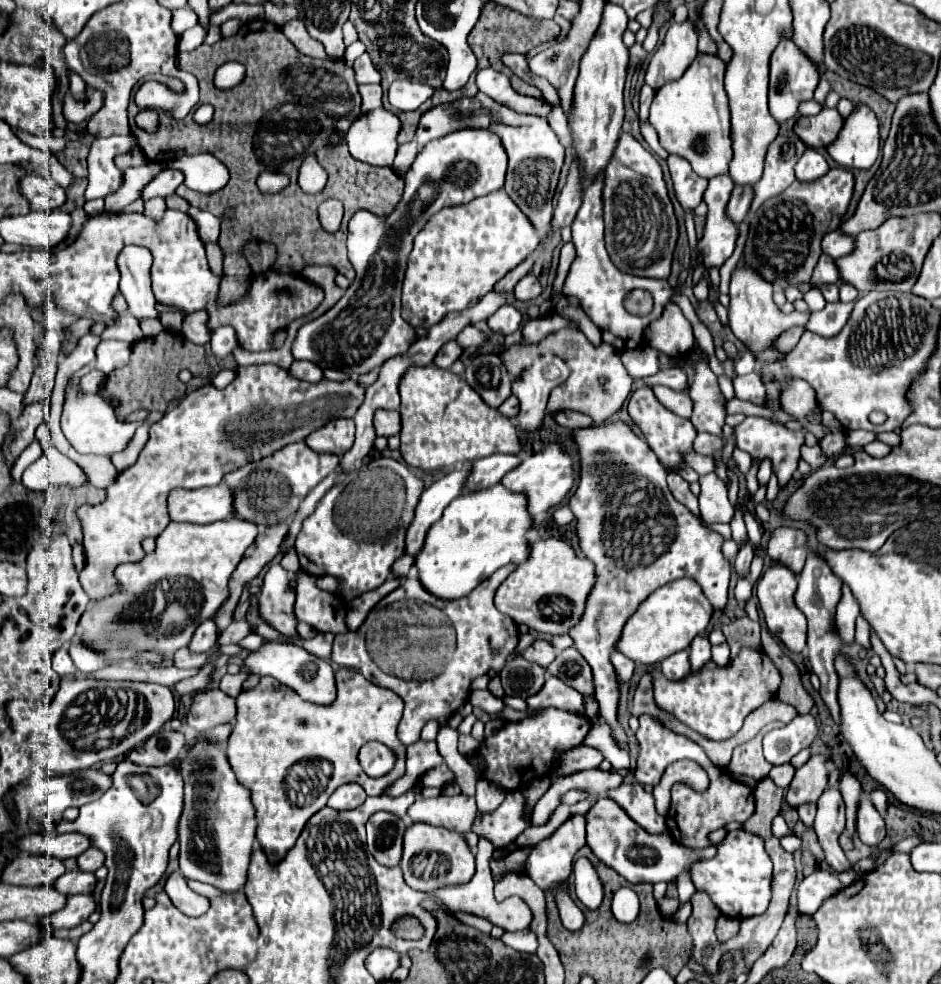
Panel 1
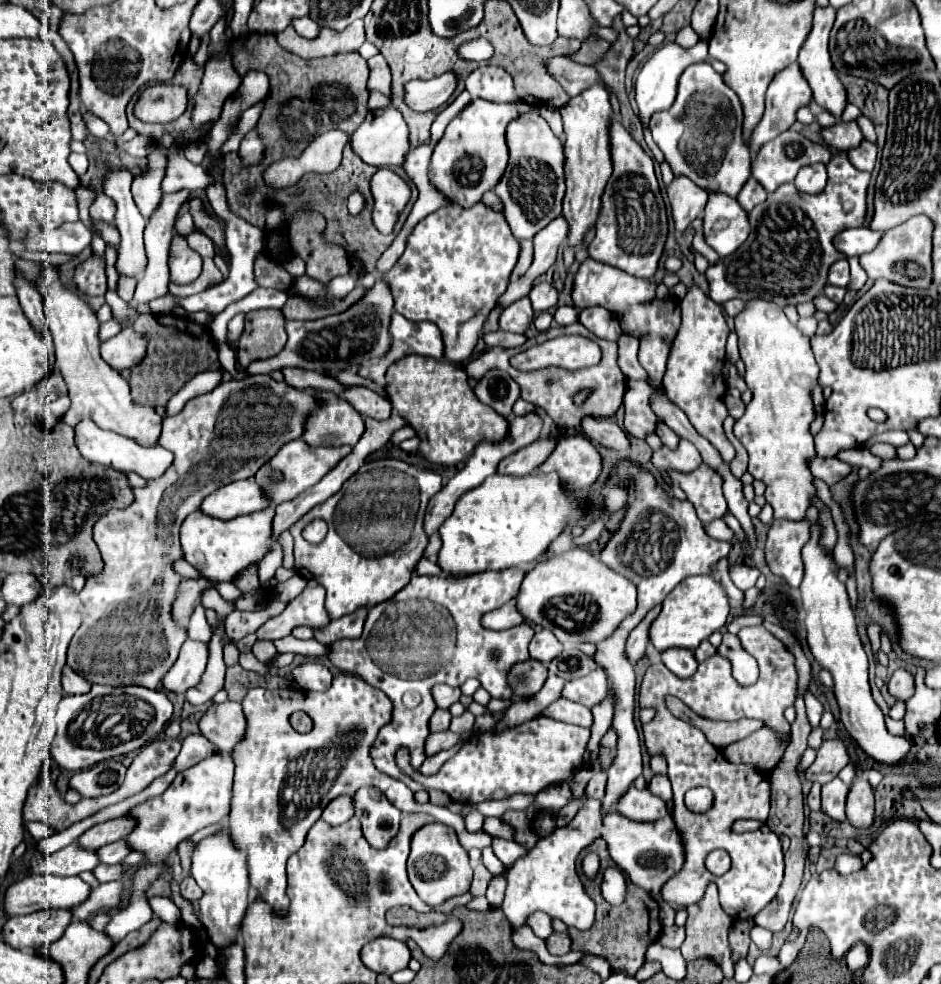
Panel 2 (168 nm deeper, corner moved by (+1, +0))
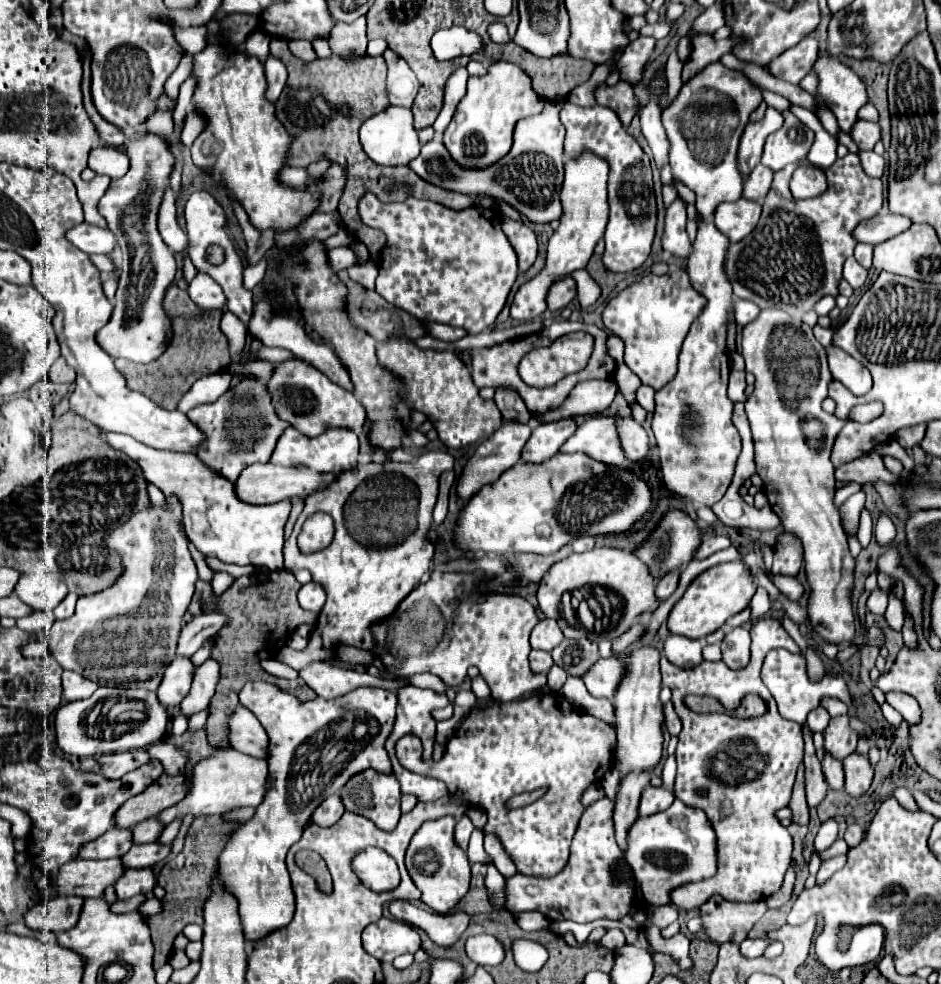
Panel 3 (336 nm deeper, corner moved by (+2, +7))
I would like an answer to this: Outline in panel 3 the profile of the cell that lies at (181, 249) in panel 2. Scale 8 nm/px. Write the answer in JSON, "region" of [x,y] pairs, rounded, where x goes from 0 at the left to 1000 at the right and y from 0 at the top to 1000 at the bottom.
{"region":[[[210,276],[210,280],[202,287],[200,299],[203,305],[217,316],[234,315],[238,313],[238,297],[236,293],[221,280]]]}

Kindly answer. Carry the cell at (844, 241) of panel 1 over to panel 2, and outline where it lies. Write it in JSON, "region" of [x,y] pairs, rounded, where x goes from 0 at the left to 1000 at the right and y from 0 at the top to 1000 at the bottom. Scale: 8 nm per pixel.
{"region":[[[909,231],[909,233],[898,233],[887,241],[887,251],[902,263],[911,261],[915,257],[921,257],[930,253],[930,249],[936,243],[936,235],[926,235],[921,231]]]}

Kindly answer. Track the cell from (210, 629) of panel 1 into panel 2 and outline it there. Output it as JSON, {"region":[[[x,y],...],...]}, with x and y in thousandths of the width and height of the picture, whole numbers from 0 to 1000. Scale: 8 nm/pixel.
{"region":[[[199,649],[192,658],[192,664],[186,676],[180,680],[180,684],[173,690],[175,700],[186,704],[197,704],[201,698],[209,696],[218,682],[220,666],[222,666],[220,653]]]}

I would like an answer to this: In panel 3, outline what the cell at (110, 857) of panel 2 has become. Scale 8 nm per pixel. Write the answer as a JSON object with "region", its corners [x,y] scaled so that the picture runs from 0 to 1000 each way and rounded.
{"region":[[[168,831],[153,833],[142,839],[142,858],[155,858],[155,856],[166,856],[174,843],[174,837]]]}

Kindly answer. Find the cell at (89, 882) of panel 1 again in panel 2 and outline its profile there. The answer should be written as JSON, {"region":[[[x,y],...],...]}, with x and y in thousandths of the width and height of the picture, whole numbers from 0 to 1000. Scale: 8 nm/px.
{"region":[[[105,879],[101,881],[99,889],[105,897],[114,897],[114,895],[124,895],[131,887],[131,881],[129,879]]]}

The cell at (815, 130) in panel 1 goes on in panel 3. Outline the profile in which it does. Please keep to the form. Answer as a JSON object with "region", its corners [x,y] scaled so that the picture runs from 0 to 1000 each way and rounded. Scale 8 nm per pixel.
{"region":[[[912,122],[905,130],[905,140],[914,148],[914,152],[927,152],[931,148],[931,144],[937,142],[935,128],[931,124]]]}

